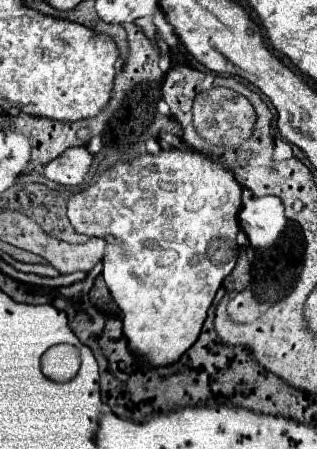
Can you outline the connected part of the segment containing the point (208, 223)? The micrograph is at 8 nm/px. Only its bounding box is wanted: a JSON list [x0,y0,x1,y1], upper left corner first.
[68,149,242,369]

